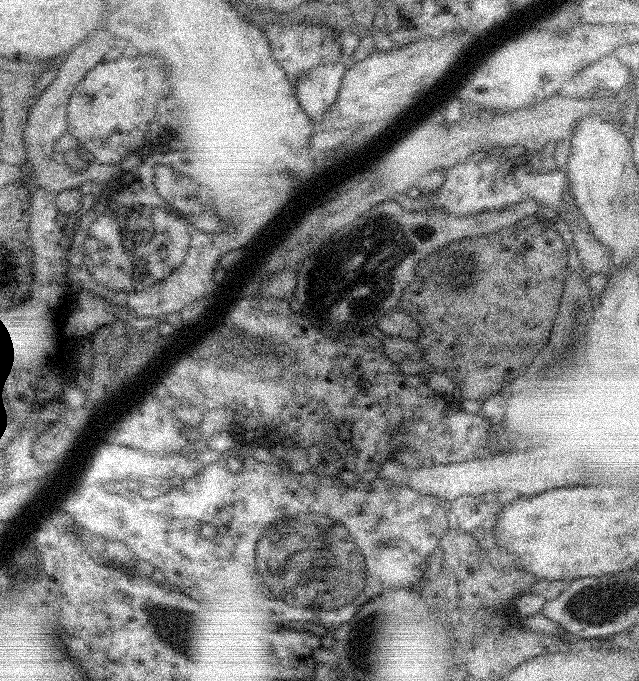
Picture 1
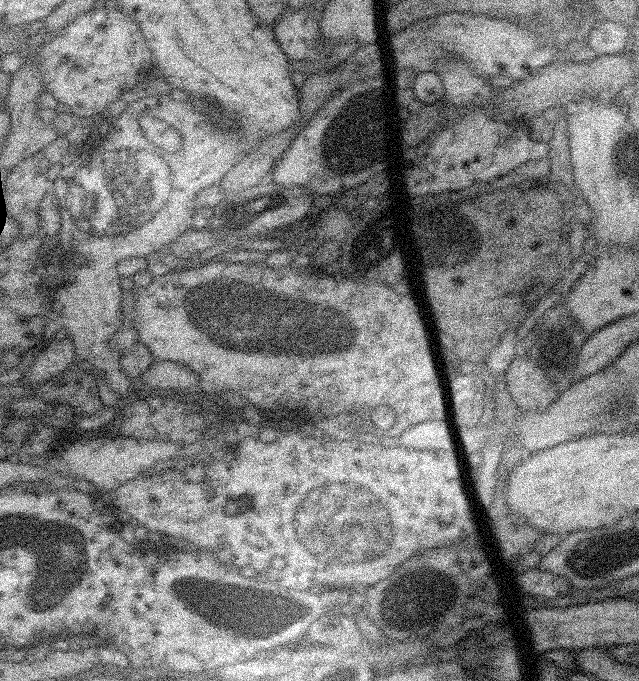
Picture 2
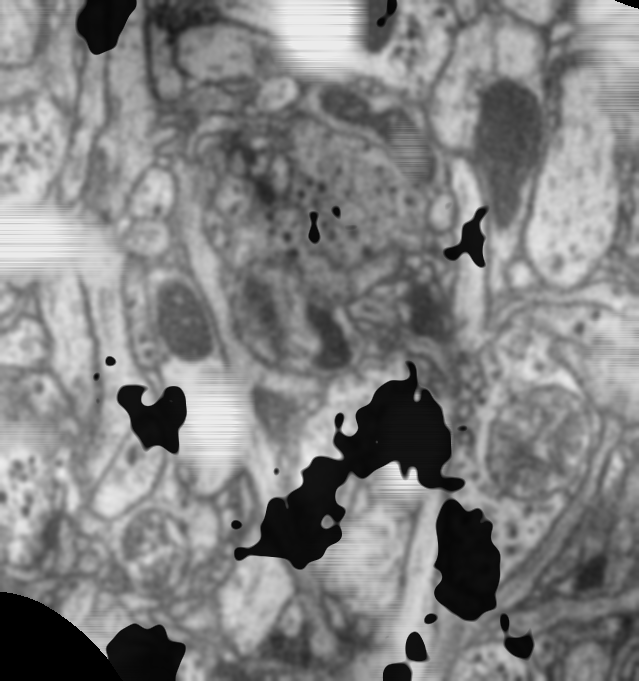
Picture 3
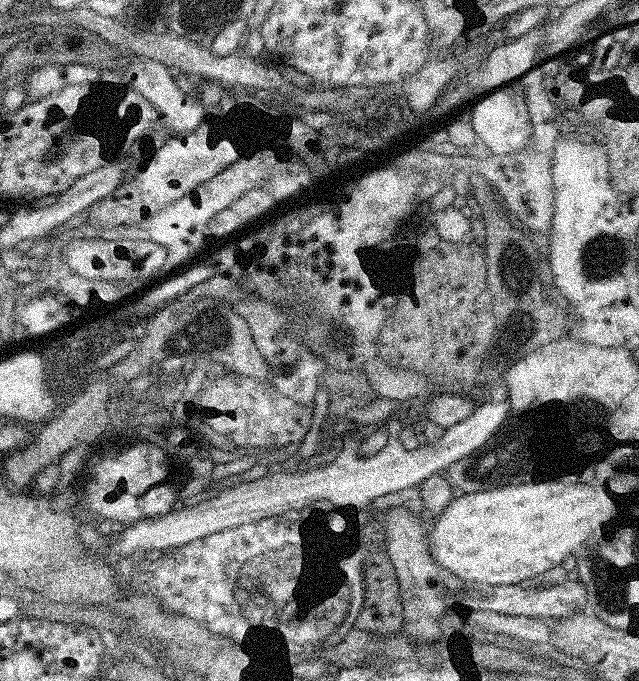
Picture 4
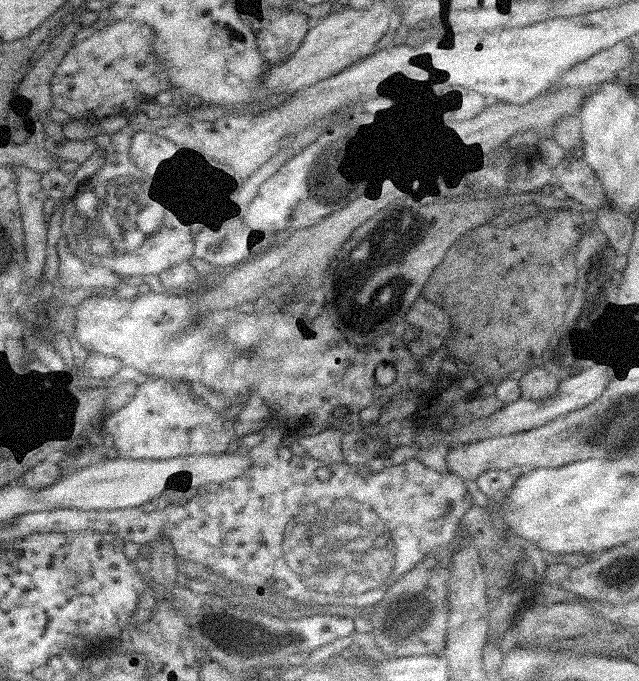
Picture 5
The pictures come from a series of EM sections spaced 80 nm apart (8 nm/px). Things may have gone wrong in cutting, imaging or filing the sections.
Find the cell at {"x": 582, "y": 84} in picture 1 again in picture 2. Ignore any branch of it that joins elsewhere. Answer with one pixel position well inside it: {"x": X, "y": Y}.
{"x": 606, "y": 37}

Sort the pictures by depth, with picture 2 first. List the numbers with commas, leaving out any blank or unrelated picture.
2, 1, 5, 3, 4

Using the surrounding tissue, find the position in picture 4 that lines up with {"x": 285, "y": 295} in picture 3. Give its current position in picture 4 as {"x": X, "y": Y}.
{"x": 318, "y": 295}

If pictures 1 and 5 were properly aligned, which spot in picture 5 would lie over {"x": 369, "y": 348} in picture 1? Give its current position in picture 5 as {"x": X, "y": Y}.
{"x": 392, "y": 337}

